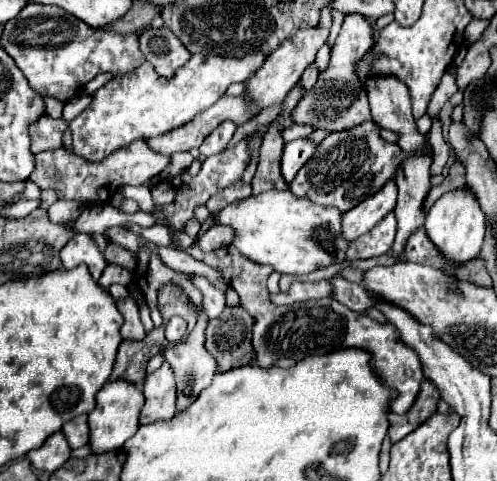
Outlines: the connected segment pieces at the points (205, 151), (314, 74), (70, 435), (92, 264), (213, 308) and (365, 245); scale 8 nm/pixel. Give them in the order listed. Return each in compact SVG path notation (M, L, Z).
M226 121L226 123L220 123L206 139L204 143L200 145L200 153L204 157L210 157L210 155L216 155L216 153L222 153L222 149L226 149L226 145L230 143L232 135L236 133L236 125Z
M312 65L312 67L308 67L308 69L302 73L302 77L300 77L298 85L302 87L302 91L304 91L304 93L306 93L306 91L312 91L312 87L314 87L316 79L318 79L318 69Z
M78 415L74 421L66 423L62 427L68 443L72 449L78 449L90 441L90 427L88 427L88 415Z
M78 233L74 235L74 239L70 239L70 243L66 243L66 247L62 249L62 265L66 269L74 269L78 265L86 263L94 281L98 281L106 269L106 259L100 253L98 245L92 241L92 237L88 233Z
M190 275L190 281L202 291L202 305L204 305L204 313L208 319L218 317L226 303L224 303L224 293L220 289L216 289L208 279L200 277L200 275Z
M390 213L372 231L368 231L366 235L352 241L346 255L350 261L386 255L392 249L394 235L396 235L396 217L394 217L394 213Z

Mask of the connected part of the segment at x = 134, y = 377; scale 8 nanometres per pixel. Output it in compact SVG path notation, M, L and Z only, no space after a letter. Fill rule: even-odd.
M164 327L148 331L146 337L140 339L140 341L122 341L120 347L118 347L114 373L112 373L110 379L124 377L128 381L142 383L144 381L142 371L146 369L148 361L158 353L162 355L172 345L174 343L166 341L166 337L164 337Z

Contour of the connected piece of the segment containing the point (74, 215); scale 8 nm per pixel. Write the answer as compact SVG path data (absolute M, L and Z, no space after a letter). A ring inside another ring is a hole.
M76 199L56 201L48 209L48 215L50 215L52 223L68 223L68 221L74 221L74 219L78 219L80 213L82 213L82 203L76 201Z

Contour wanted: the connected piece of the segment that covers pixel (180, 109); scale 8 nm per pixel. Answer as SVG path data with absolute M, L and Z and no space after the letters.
M198 53L192 55L172 79L160 77L146 61L138 71L108 81L92 95L92 103L70 123L72 153L86 161L102 161L114 151L130 145L134 139L150 139L178 129L214 105L226 93L230 83L246 83L264 61L264 53L248 53L244 57Z

